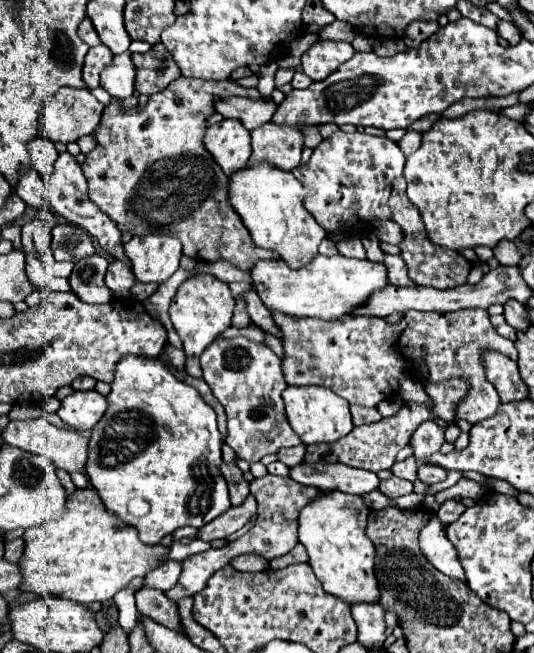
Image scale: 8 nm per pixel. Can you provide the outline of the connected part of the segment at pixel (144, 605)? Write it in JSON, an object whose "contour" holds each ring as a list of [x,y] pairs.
{"contour":[[[142,587],[136,593],[136,607],[138,607],[140,613],[148,615],[156,623],[166,625],[172,631],[178,629],[180,633],[184,633],[182,631],[182,623],[180,623],[180,615],[178,615],[178,605],[172,603],[172,601],[168,601],[162,591]]]}

